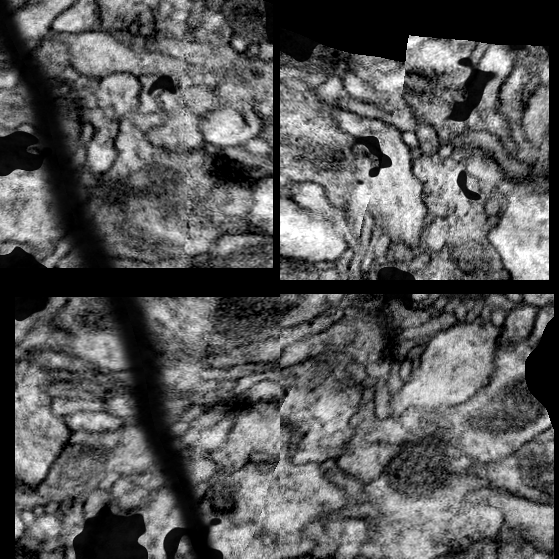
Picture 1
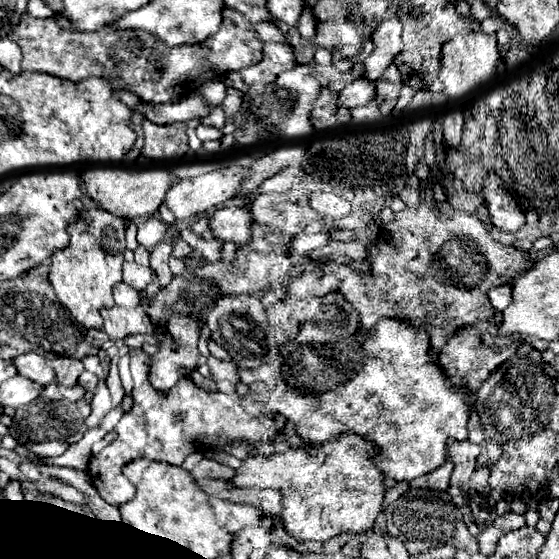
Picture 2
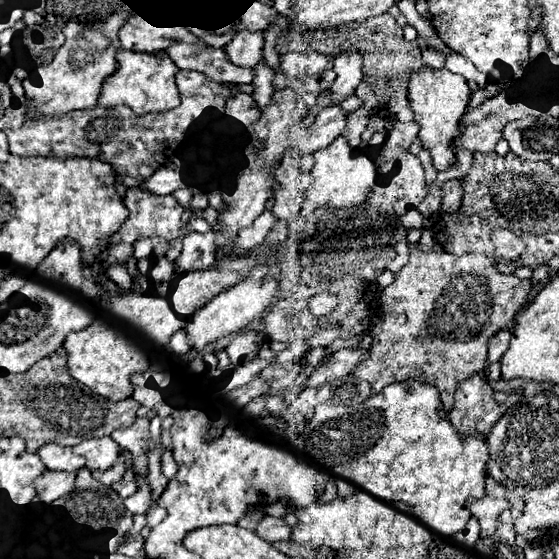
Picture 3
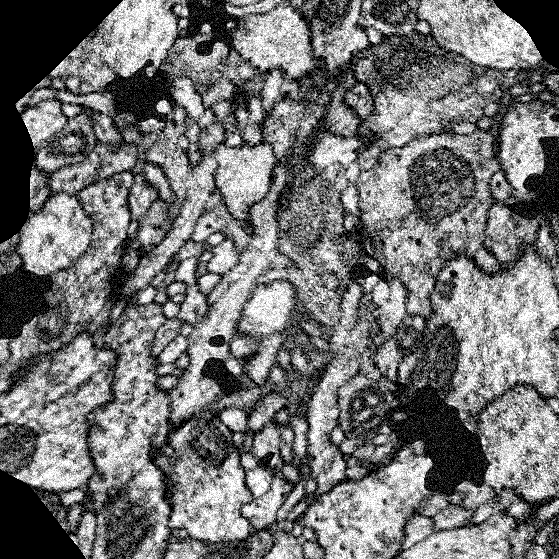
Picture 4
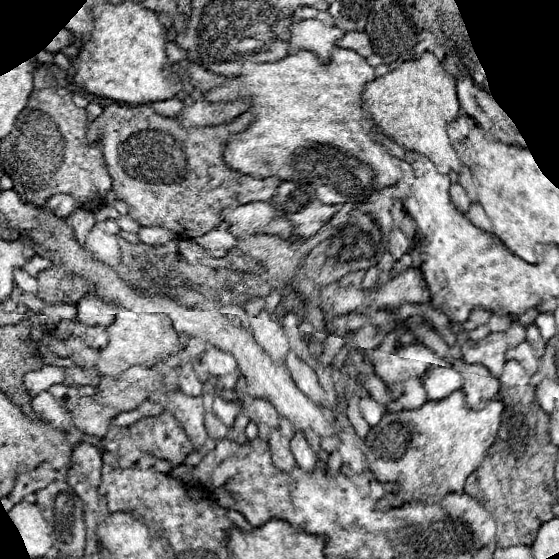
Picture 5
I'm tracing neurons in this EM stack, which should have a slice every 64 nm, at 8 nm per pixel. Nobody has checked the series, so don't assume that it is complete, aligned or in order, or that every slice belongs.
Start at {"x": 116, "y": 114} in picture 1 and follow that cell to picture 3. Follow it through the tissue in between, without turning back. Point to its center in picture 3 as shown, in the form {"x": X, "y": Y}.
{"x": 246, "y": 50}

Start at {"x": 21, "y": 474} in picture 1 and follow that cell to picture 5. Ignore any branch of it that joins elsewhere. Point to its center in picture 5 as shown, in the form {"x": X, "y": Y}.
{"x": 430, "y": 453}

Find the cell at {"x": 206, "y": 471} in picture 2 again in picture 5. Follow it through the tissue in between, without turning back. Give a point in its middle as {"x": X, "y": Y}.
{"x": 465, "y": 179}

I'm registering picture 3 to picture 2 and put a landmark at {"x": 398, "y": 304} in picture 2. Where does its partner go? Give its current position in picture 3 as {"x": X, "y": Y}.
{"x": 401, "y": 370}

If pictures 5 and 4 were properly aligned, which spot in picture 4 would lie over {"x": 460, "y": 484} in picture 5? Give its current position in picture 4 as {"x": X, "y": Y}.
{"x": 178, "y": 523}

